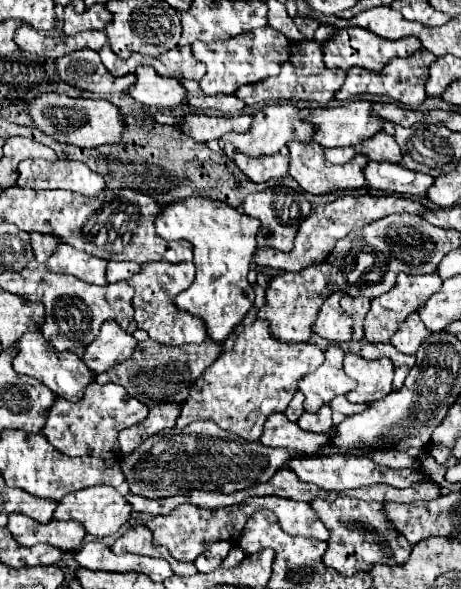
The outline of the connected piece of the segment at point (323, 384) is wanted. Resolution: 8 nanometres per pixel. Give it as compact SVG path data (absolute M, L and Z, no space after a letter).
M330 345L326 351L326 361L310 375L306 375L298 387L306 395L304 409L308 413L318 413L322 405L330 405L336 395L346 395L354 391L354 379L346 377L342 371L344 351L338 345Z

